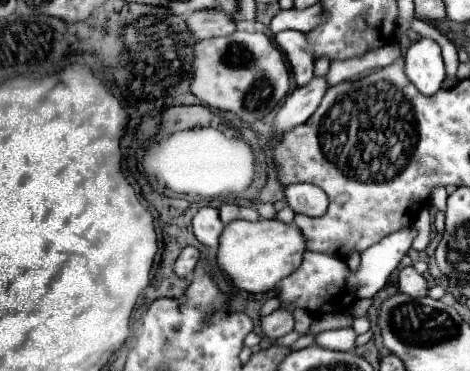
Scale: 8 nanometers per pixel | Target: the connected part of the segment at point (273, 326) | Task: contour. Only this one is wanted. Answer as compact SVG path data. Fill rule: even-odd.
M274 310L272 314L262 318L260 326L262 326L262 334L266 338L274 340L274 338L280 338L280 336L292 332L292 328L294 328L294 316L290 312L286 312L286 310Z

